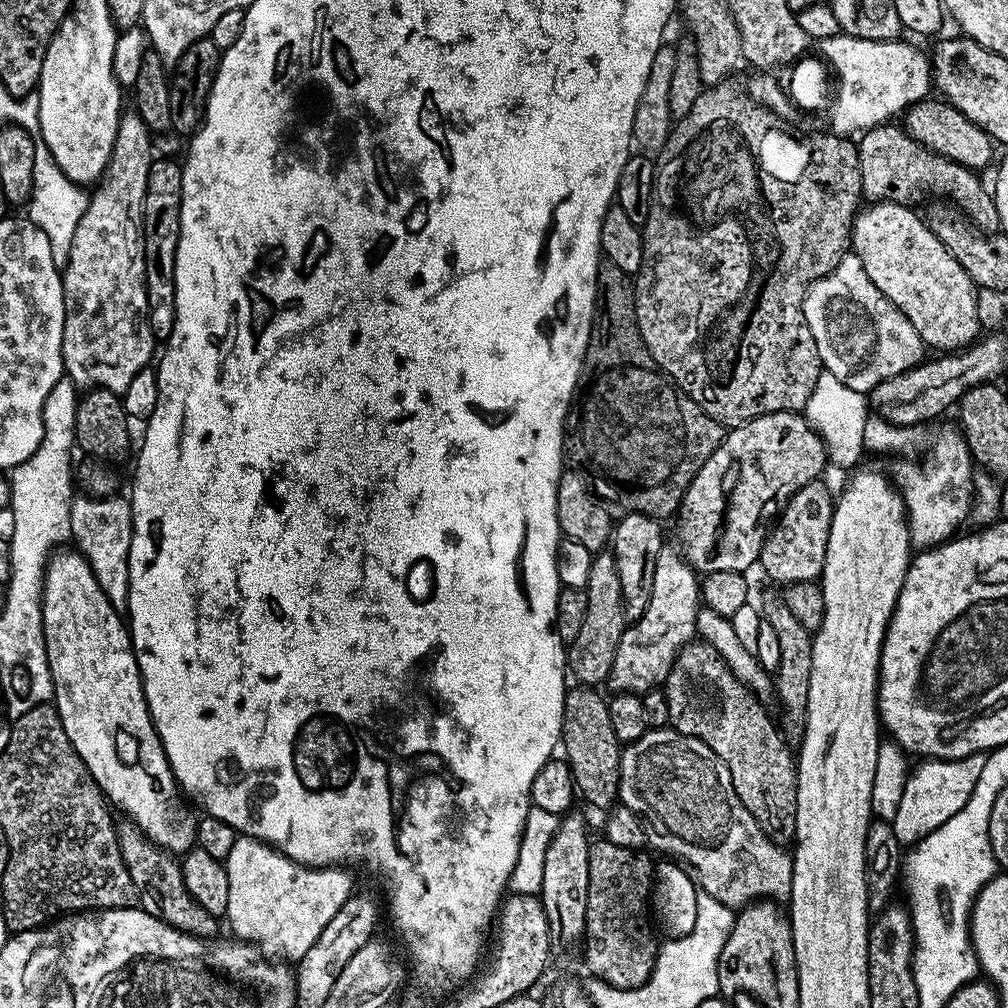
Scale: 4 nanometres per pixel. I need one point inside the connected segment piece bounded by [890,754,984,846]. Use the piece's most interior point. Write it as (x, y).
(935, 790)

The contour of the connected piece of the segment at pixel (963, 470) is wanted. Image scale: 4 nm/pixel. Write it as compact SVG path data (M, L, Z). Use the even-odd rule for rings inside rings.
M956 430L944 432L936 441L931 441L931 446L921 464L900 464L890 472L897 492L904 499L908 533L913 545L920 550L953 539L961 531L960 523L969 519L974 503L974 461L963 435Z

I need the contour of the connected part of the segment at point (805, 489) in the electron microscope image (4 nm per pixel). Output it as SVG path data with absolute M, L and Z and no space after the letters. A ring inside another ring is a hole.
M823 479L810 482L802 486L794 495L789 496L788 503L784 505L778 519L773 523L768 536L764 539L764 545L760 551L759 567L764 567L764 572L772 580L777 580L780 586L801 584L807 580L816 582L824 575L824 563L826 562L826 542L830 534L830 522L832 521L832 509L834 507L834 492L824 485Z

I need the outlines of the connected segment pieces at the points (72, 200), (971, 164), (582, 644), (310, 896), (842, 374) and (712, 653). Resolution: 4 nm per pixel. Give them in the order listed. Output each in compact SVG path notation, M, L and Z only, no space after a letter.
M35 93L28 96L17 97L10 106L10 115L6 117L4 125L13 125L19 132L34 137L34 186L31 198L26 206L27 219L38 226L50 241L50 252L54 264L62 268L68 261L70 245L74 240L74 231L78 228L82 214L88 209L89 195L87 191L72 180L66 178L61 168L54 162L43 139L39 137L41 126L38 122L38 98Z
M925 98L913 104L903 113L902 127L922 146L926 146L932 152L944 156L947 160L958 162L962 166L973 170L981 170L992 160L992 148L994 141L988 133L982 131L966 114L959 112L953 104L949 104L943 98Z
M611 551L595 553L590 566L590 579L583 588L586 594L586 619L578 633L566 648L566 668L577 685L600 686L607 681L614 666L614 654L618 654L618 642L622 638L626 621L622 582L618 578L618 562Z
M241 835L227 858L230 906L226 924L239 939L255 944L265 957L280 962L298 962L314 946L318 934L342 910L342 902L353 895L351 871L340 866L310 868L295 864L263 840Z
M854 254L841 256L834 271L808 285L808 293L804 296L804 317L810 326L810 334L814 334L823 371L834 374L838 382L859 392L868 394L883 380L910 371L925 359L926 345L918 330L910 326L910 318L891 304L870 278L866 278L866 270L862 270L862 262Z
M703 642L684 646L662 687L670 706L669 725L706 742L730 770L734 794L750 810L754 822L774 843L791 845L796 838L794 752L781 729L772 725L761 701L731 673L718 652Z

